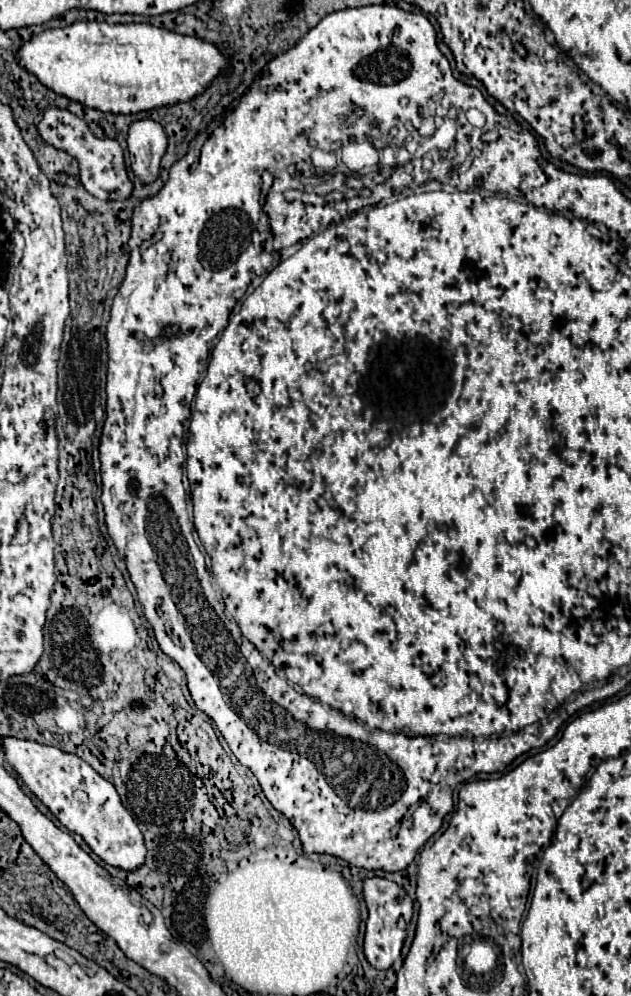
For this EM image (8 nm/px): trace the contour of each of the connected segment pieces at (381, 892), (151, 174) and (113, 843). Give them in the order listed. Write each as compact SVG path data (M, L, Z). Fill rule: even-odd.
M368 878L364 880L364 900L368 906L368 920L366 920L366 936L364 936L364 954L366 960L376 970L388 970L402 952L406 930L412 920L412 900L410 896L396 884L386 878Z
M138 120L130 126L128 152L136 178L152 184L160 176L160 160L166 154L168 140L164 128L154 120Z
M4 738L2 740L8 762L16 774L32 790L32 794L46 804L46 808L70 830L84 838L90 850L110 866L124 872L134 872L146 860L146 846L138 824L122 806L118 792L110 782L98 776L82 758L66 754L54 746L42 746L30 740Z

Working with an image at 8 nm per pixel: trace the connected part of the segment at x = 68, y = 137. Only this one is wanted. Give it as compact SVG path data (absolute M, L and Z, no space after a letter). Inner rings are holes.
M46 106L46 110L42 110L42 120L36 124L36 128L44 142L52 144L54 148L66 150L80 162L80 180L90 194L94 194L96 198L110 198L110 200L118 200L118 198L130 194L132 184L126 174L122 148L116 140L96 138L88 130L84 120L80 120L72 112L56 108L56 106Z

